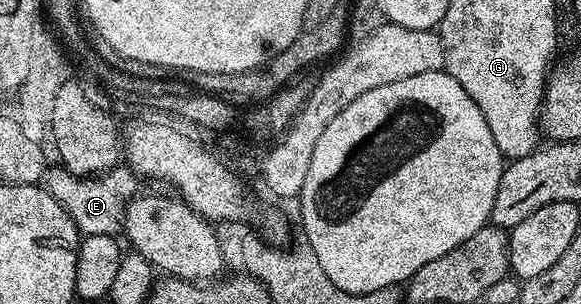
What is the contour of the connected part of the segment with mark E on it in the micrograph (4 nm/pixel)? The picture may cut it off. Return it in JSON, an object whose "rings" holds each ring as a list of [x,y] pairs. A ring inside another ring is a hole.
{"rings":[[[118,164],[105,173],[88,177],[72,174],[64,168],[50,169],[43,185],[51,196],[55,196],[55,200],[59,200],[59,204],[71,216],[82,235],[120,235],[125,221],[125,207],[139,194],[139,179],[124,164]]]}

